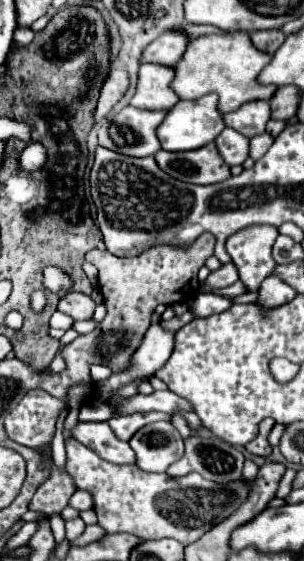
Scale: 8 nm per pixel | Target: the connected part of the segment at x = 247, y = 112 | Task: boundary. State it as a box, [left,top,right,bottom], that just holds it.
[224,100,270,138]

